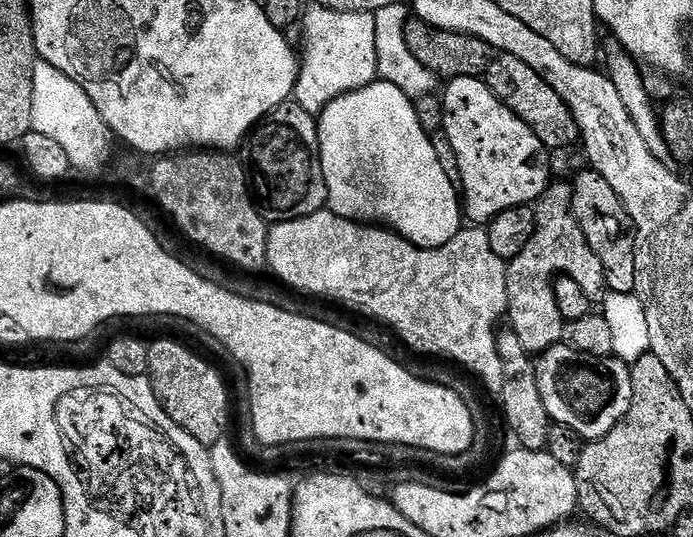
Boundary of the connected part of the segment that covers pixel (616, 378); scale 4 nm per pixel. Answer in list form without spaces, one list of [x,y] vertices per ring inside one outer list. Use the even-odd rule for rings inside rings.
[[[559,342],[553,348],[548,348],[540,357],[535,357],[536,377],[538,386],[542,390],[542,398],[546,402],[548,416],[556,424],[569,427],[570,430],[576,431],[585,441],[591,442],[600,440],[630,410],[632,401],[632,370],[631,367],[623,360],[617,359],[616,356],[591,356],[585,352],[569,346],[566,342]]]

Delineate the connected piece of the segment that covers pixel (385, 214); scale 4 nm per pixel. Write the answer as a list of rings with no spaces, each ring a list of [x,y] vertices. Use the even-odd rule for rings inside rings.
[[[377,79],[375,84],[334,98],[320,113],[318,127],[320,161],[328,191],[327,207],[334,215],[369,226],[383,226],[419,248],[441,248],[461,232],[461,193],[457,185],[446,178],[446,170],[442,170],[442,162],[438,162],[432,145],[433,137],[418,122],[413,97],[402,94],[398,86]]]

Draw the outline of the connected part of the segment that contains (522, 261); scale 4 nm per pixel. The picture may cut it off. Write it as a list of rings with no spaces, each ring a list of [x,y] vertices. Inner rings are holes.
[[[549,183],[548,188],[535,201],[536,225],[534,238],[518,254],[518,258],[507,261],[508,266],[508,310],[507,315],[520,316],[526,327],[536,324],[536,304],[555,305],[554,281],[557,276],[569,276],[590,294],[594,302],[603,301],[608,292],[606,274],[598,254],[590,246],[579,219],[572,212],[572,190],[567,183]]]

